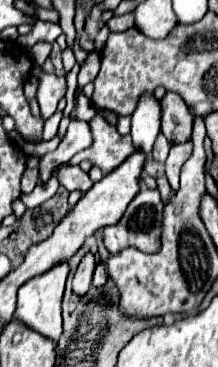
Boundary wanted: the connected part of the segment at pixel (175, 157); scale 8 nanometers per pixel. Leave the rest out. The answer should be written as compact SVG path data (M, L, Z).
M187 141L185 145L175 145L169 151L169 157L165 161L165 175L167 175L169 183L171 183L173 193L179 189L179 171L183 167L183 163L191 157L191 151L193 151L191 141Z

